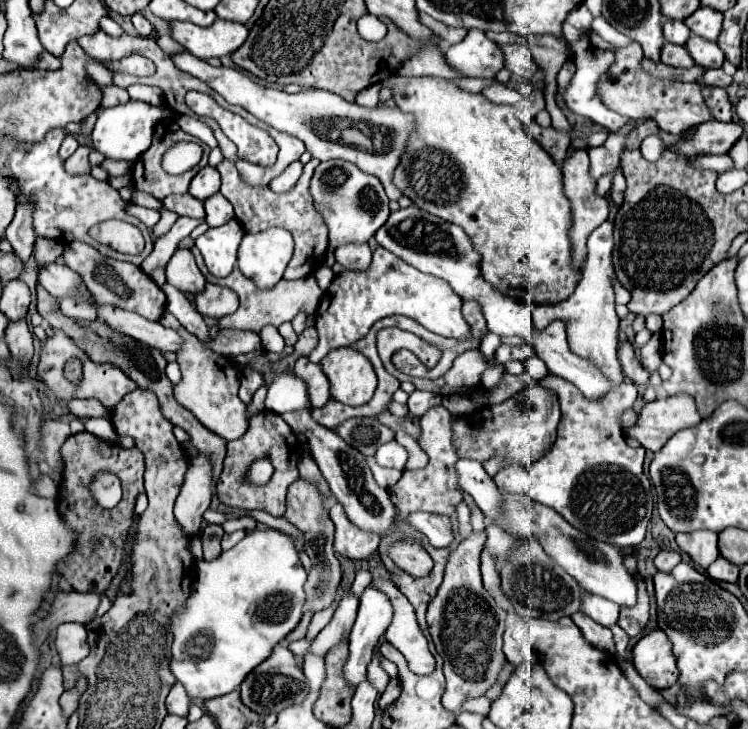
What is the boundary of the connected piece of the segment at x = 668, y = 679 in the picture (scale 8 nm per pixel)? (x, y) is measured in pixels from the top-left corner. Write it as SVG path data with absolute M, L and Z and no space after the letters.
M661 629L641 637L631 649L631 661L639 675L655 689L667 689L677 683L679 671L671 651L671 643Z

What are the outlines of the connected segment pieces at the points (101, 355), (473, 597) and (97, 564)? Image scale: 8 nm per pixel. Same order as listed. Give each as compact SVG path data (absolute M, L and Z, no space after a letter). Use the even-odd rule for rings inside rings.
M37 285L37 311L39 315L53 327L53 329L63 329L85 353L89 353L89 357L97 363L113 363L117 367L121 367L135 383L139 389L149 389L157 395L159 399L159 407L165 419L169 419L173 425L179 425L181 429L185 429L191 435L191 443L197 449L199 455L209 457L211 467L213 467L213 485L219 479L221 467L223 467L223 459L225 459L225 445L221 441L221 437L217 437L215 433L209 433L195 417L193 413L189 413L187 409L181 409L181 405L177 405L177 401L173 401L173 383L167 379L165 375L165 365L167 361L163 359L161 351L151 349L149 345L133 341L133 337L125 337L113 329L109 329L105 323L101 321L93 321L93 323L85 323L85 321L73 321L73 319L65 319L59 311L59 301L55 297L51 297L49 293L45 293L45 289L41 289L41 285Z
M485 531L481 533L469 533L467 537L463 537L463 541L457 545L457 549L453 549L447 557L447 565L445 565L445 575L443 575L443 583L437 589L437 595L433 597L433 601L429 603L427 609L427 625L429 625L429 633L433 637L433 643L437 647L437 653L443 657L445 667L445 693L443 693L443 705L445 709L451 709L453 713L461 713L461 703L465 699L471 697L481 697L485 695L485 691L495 683L497 673L503 667L505 655L501 651L503 647L503 629L505 629L505 611L495 603L495 599L485 591L483 583L481 583L481 571L479 571L479 557L483 551L483 543L485 543Z
M87 431L71 435L63 449L65 469L63 469L63 483L57 501L61 503L61 517L65 523L77 533L75 549L69 557L57 563L57 571L73 585L79 593L103 593L107 589L107 583L113 581L113 577L119 571L119 565L123 561L123 543L129 535L129 529L133 525L133 507L135 497L143 491L143 453L139 449L123 449L117 443L103 441ZM97 471L111 471L121 479L123 485L123 499L113 509L101 509L89 495L89 481Z

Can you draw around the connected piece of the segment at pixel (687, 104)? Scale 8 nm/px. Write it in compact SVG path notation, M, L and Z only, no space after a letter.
M637 41L617 49L613 65L601 75L597 83L597 93L607 109L627 117L627 119L651 119L659 129L679 135L685 129L697 125L699 121L709 121L709 109L705 109L705 99L701 97L701 87L697 83L679 83L669 79L655 79L641 69L643 49Z

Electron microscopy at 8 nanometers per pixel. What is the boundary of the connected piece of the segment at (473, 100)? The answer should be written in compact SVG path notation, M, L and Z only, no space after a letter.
M395 73L395 75L387 77L381 85L389 87L393 91L393 103L403 113L411 113L415 117L415 131L409 135L407 145L405 145L405 153L401 155L399 165L397 165L397 169L393 173L393 183L401 189L401 193L405 197L409 197L415 207L419 207L419 209L423 209L423 211L427 211L431 215L437 215L437 217L441 217L441 219L445 219L449 223L455 223L455 225L463 227L463 231L471 237L475 249L483 255L483 261L481 261L483 277L493 287L501 289L501 293L509 295L511 289L517 289L521 285L521 287L527 289L529 297L535 303L557 303L557 301L565 299L567 295L571 295L573 289L575 289L575 283L579 281L579 277L571 271L571 265L569 265L569 225L571 225L569 217L571 217L571 207L569 207L569 201L563 195L563 175L561 175L559 165L545 153L545 149L535 139L531 139L525 133L525 129L521 127L519 119L513 113L515 107L511 107L511 105L497 105L497 103L489 101L487 97L483 97L481 93L463 91L455 83L445 81L441 77L403 77L403 75Z

